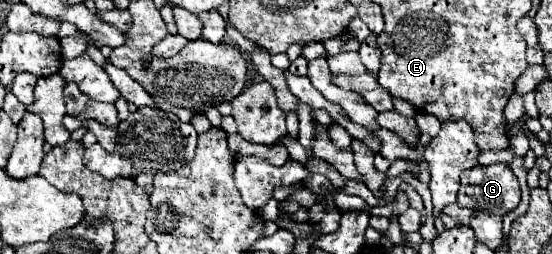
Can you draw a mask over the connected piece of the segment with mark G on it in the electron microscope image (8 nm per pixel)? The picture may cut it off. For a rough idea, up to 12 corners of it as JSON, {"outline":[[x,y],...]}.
{"outline":[[506,163],[468,169],[458,203],[506,215],[520,203]]}

